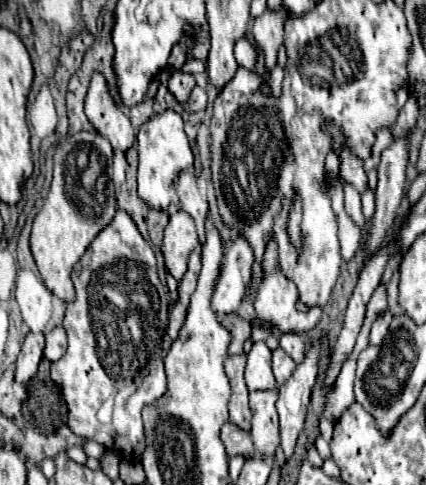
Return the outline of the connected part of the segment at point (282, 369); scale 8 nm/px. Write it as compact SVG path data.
M277 347L273 351L273 357L271 357L271 367L273 367L273 375L275 375L277 385L281 385L291 377L291 373L295 369L295 363L289 355L285 355L285 351L281 351L281 347Z

